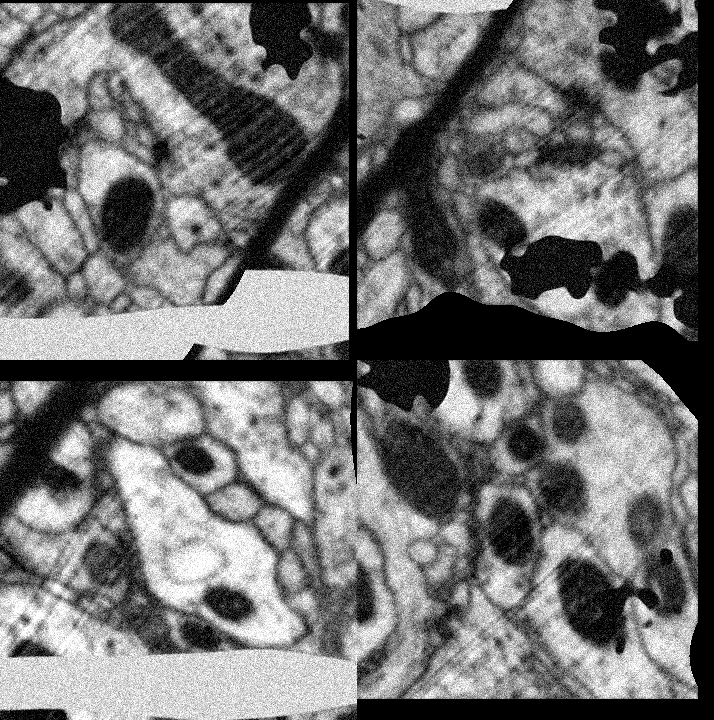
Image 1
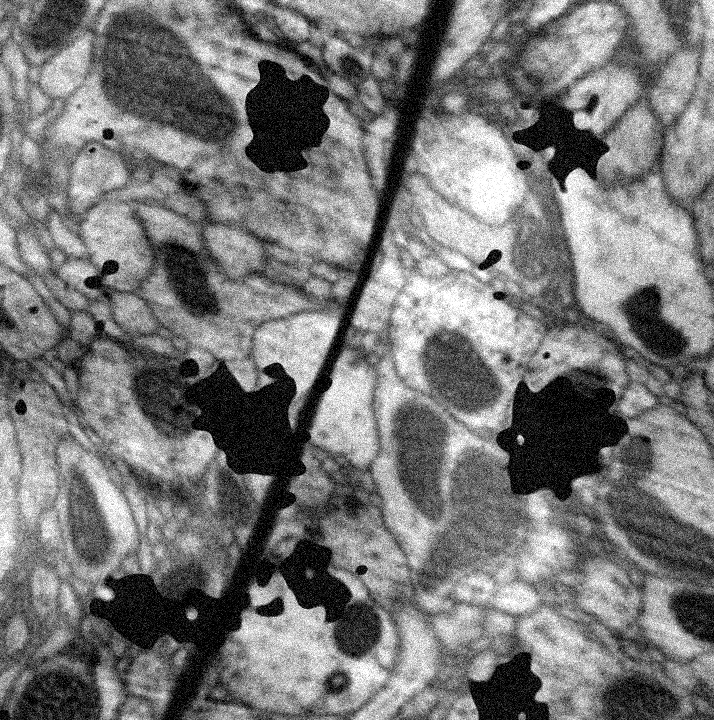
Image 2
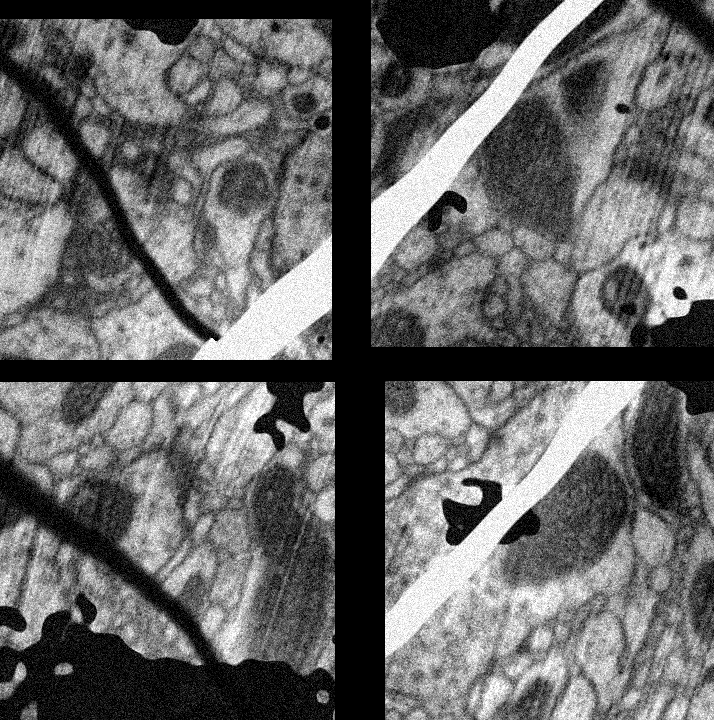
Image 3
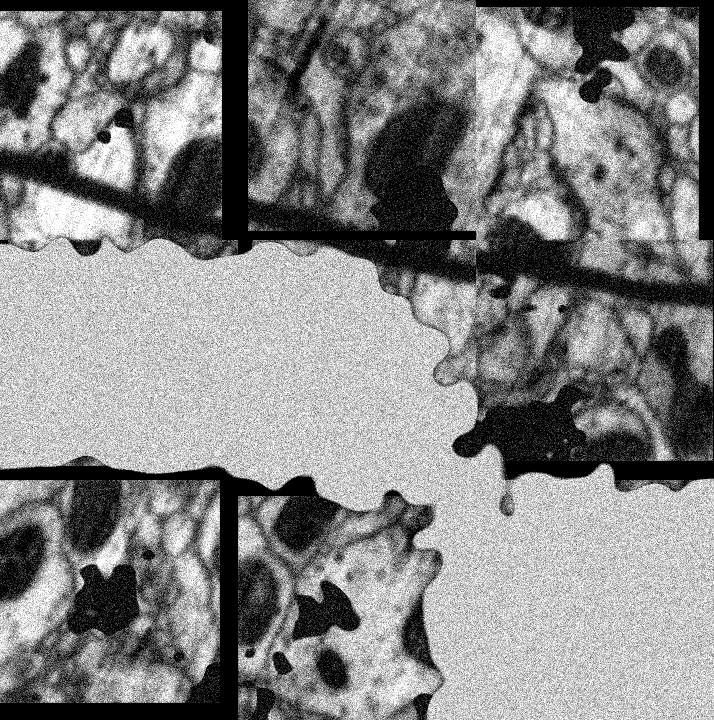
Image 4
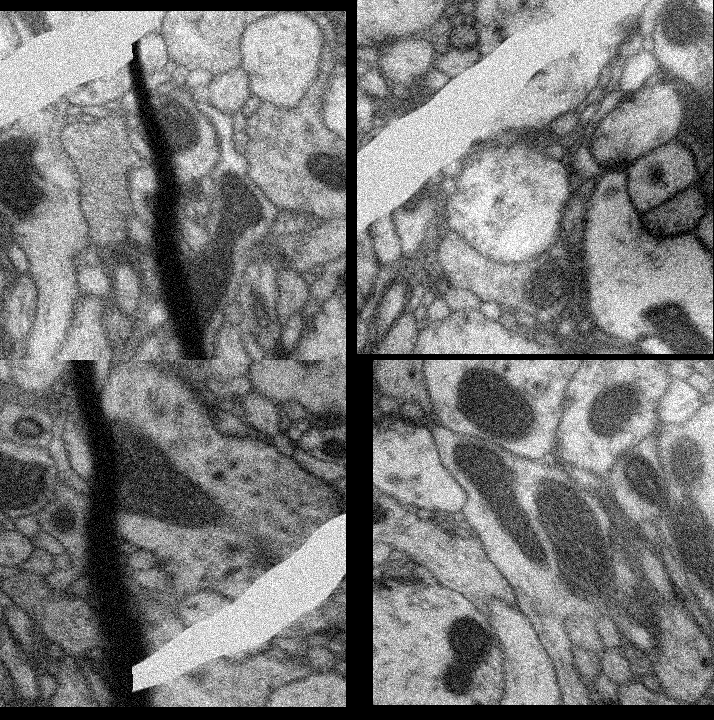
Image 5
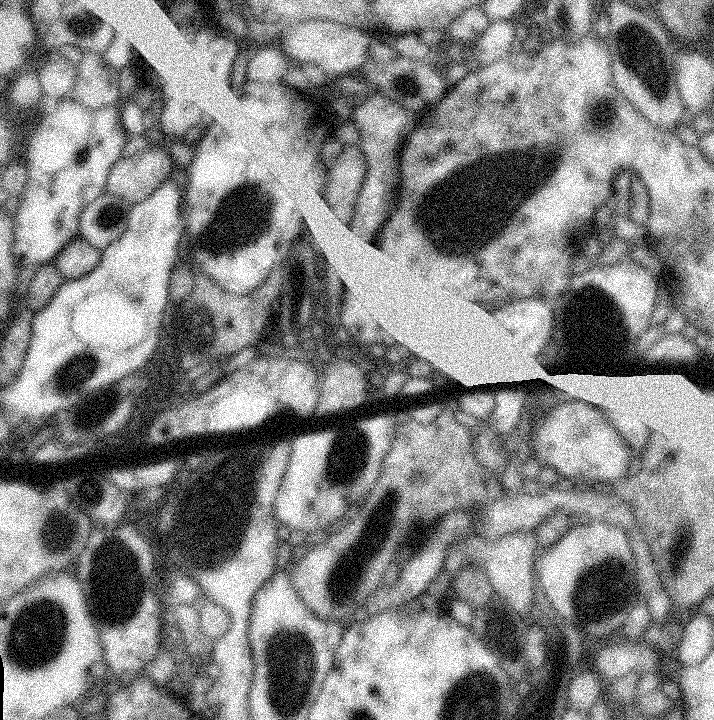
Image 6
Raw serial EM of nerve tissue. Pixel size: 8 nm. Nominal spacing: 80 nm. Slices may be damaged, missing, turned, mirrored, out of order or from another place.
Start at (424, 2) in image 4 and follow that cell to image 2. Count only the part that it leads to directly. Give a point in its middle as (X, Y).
(295, 27)

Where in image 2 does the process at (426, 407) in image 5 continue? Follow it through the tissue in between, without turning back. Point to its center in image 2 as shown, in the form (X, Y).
(367, 306)

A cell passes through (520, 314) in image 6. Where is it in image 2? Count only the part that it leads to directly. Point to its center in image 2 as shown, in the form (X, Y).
(240, 255)

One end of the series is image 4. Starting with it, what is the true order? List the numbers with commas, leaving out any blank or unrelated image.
4, 6, 1, 5, 2, 3

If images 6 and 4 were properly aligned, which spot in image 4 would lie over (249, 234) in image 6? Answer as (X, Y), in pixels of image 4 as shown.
(202, 198)

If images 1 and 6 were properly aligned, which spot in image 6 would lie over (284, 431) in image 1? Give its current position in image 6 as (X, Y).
(28, 197)

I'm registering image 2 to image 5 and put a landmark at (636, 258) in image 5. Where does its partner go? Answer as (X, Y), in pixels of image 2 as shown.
(598, 216)

